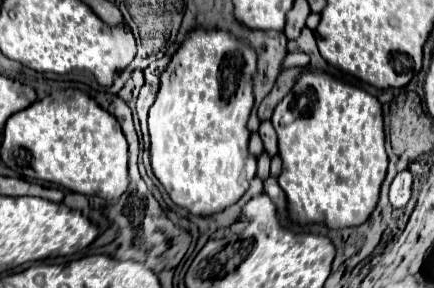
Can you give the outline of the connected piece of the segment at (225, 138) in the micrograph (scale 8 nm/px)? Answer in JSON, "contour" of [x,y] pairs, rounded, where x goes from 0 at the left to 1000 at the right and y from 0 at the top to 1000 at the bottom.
{"contour":[[[445,104],[389,215],[371,264],[362,347],[343,382],[348,583],[389,688],[449,750],[491,750],[541,708],[574,653],[592,597],[592,556],[574,535],[569,417],[583,375],[583,264],[592,188],[569,153],[541,139],[518,104]]]}

